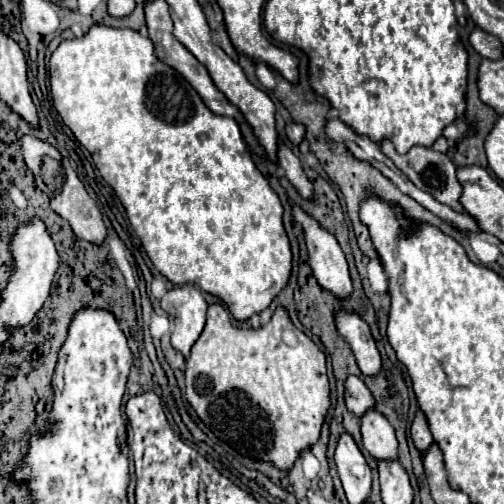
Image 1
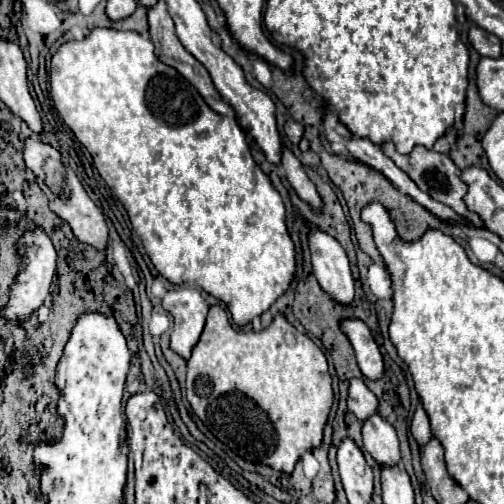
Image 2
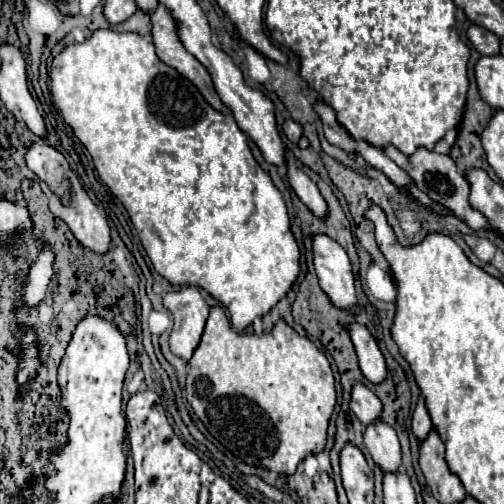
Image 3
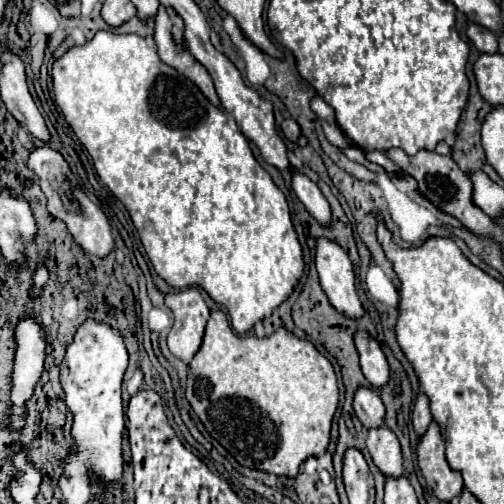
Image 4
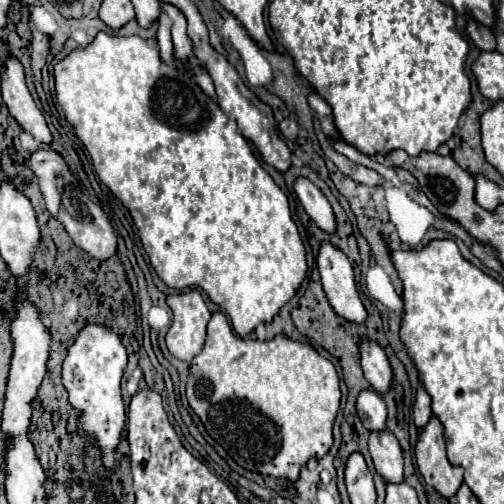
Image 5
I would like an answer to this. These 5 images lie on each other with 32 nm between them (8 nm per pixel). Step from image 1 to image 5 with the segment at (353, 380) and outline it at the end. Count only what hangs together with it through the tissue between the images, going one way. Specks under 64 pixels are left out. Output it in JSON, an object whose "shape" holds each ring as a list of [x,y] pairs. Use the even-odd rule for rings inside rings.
{"shape":[[[362,390],[356,400],[356,412],[366,430],[384,430],[386,428],[386,424],[384,424],[386,408],[384,408],[384,400],[380,400],[378,392]]]}

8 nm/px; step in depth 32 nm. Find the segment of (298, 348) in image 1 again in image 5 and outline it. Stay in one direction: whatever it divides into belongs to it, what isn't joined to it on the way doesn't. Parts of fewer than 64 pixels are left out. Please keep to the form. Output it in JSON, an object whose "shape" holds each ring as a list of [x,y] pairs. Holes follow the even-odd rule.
{"shape":[[[214,312],[210,322],[208,322],[208,332],[206,332],[206,342],[204,348],[200,350],[200,354],[194,356],[192,364],[190,364],[190,374],[188,374],[188,384],[186,384],[186,398],[188,404],[192,406],[192,410],[196,412],[196,416],[202,420],[206,432],[220,444],[224,446],[224,450],[246,470],[254,470],[260,474],[268,474],[274,478],[288,478],[288,480],[298,480],[300,476],[300,468],[310,460],[310,458],[322,458],[330,446],[332,446],[332,426],[340,408],[340,382],[338,382],[338,374],[336,368],[330,360],[322,358],[310,344],[304,342],[294,342],[292,338],[288,338],[286,334],[276,334],[272,340],[256,340],[256,338],[240,338],[238,334],[232,332],[226,316],[222,312]]]}

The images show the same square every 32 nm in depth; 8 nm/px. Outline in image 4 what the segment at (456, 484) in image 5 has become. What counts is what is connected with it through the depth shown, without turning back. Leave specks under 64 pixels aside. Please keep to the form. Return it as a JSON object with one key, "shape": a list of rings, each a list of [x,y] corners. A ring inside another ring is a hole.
{"shape":[[[432,422],[428,432],[420,438],[418,466],[422,470],[422,476],[426,478],[426,484],[432,488],[438,500],[452,502],[462,494],[462,476],[446,462],[444,440],[440,436],[440,428],[436,428],[436,422]]]}

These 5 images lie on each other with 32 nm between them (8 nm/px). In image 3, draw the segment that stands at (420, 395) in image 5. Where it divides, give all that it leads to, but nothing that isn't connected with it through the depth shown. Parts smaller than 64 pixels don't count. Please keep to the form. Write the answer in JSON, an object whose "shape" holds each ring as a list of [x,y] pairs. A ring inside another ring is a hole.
{"shape":[[[420,398],[418,400],[418,406],[414,410],[414,416],[412,416],[412,432],[422,442],[422,440],[428,438],[430,430],[432,430],[432,422],[430,422],[428,410],[424,408],[424,398]]]}

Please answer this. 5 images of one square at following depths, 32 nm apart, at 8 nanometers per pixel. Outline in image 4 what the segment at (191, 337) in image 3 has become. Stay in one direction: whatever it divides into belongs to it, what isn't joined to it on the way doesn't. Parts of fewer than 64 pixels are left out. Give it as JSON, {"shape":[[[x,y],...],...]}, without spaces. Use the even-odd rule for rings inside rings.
{"shape":[[[196,288],[166,294],[164,304],[174,314],[174,326],[168,334],[168,348],[176,358],[190,362],[202,344],[210,310]]]}

